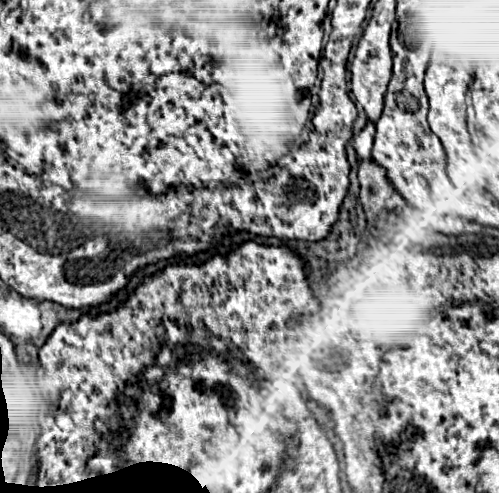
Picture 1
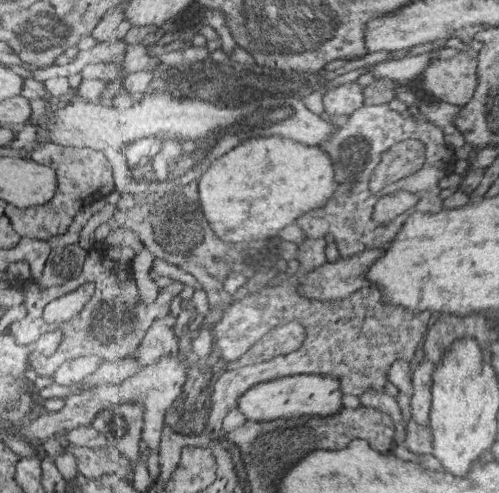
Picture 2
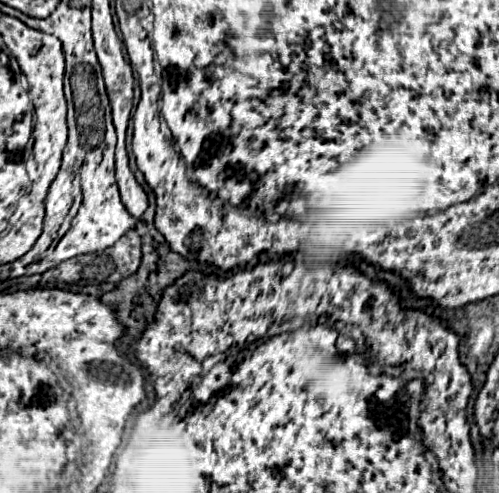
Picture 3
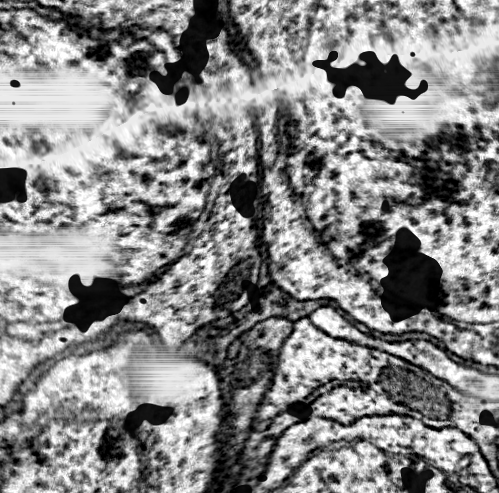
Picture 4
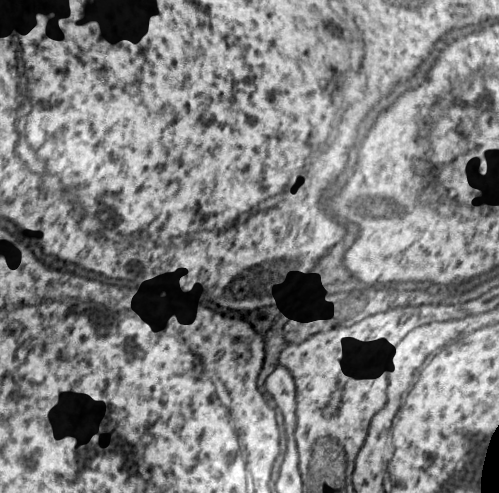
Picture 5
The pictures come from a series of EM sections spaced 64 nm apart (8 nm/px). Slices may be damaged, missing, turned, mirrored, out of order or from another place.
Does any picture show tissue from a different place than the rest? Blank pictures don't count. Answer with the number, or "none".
2

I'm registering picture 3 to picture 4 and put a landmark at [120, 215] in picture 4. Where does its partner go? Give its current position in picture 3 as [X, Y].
[255, 404]

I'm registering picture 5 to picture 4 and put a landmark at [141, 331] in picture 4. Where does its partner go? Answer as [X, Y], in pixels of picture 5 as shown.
[320, 200]

